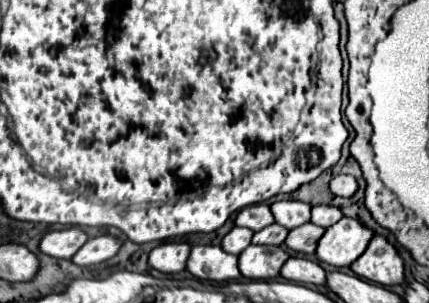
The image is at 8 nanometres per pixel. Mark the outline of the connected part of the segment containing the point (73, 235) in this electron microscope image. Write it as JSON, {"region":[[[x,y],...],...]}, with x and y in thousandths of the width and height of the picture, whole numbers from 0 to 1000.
{"region":[[[159,752],[159,759],[126,759],[107,766],[98,792],[89,799],[89,825],[98,838],[112,838],[121,851],[168,851],[177,825],[205,792],[205,779],[186,752]]]}

